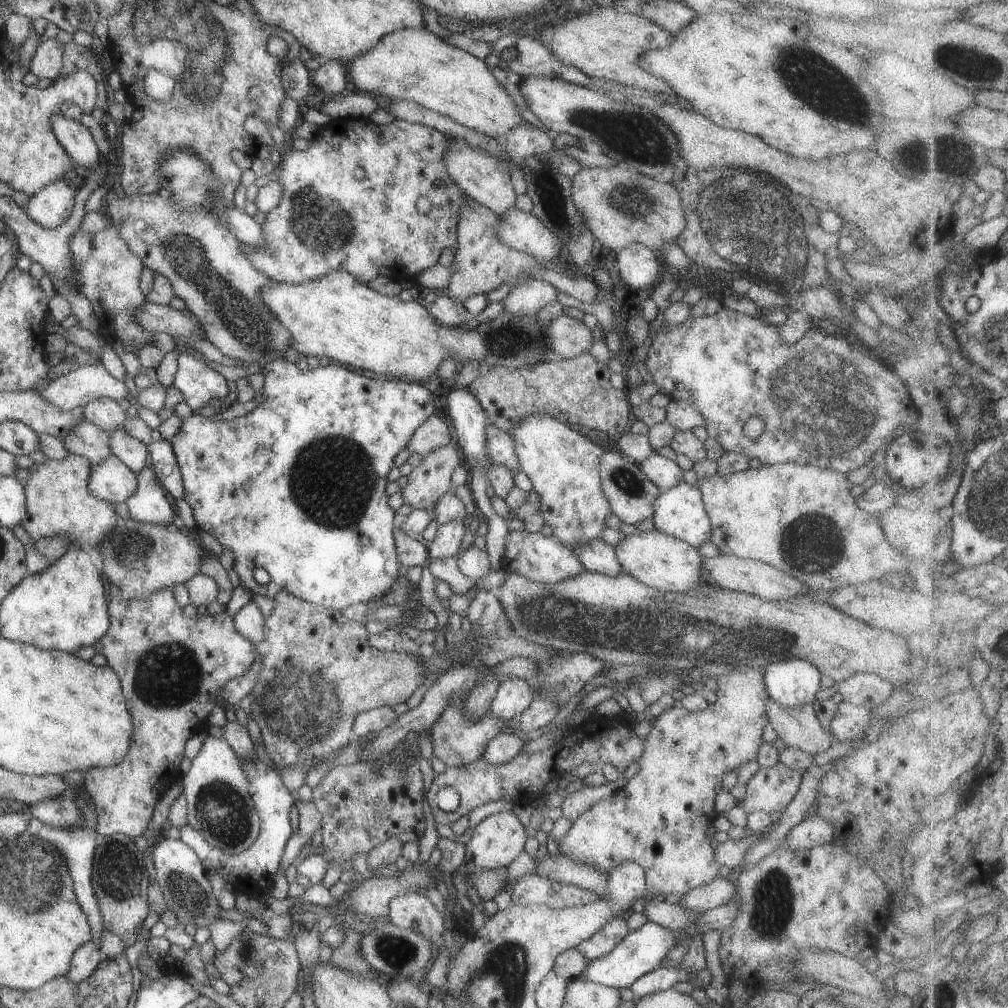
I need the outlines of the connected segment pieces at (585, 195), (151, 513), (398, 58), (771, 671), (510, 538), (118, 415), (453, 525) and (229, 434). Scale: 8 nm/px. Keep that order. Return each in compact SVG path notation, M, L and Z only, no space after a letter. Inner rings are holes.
M620 165L610 168L581 168L571 178L571 194L574 207L584 217L584 226L598 240L602 247L611 252L618 253L625 245L637 242L647 245L649 250L655 252L657 260L661 259L657 254L657 248L662 242L672 242L682 231L686 220L680 205L678 190L671 182L657 182L653 177L635 173Z
M143 467L136 474L135 493L124 500L129 518L151 524L165 524L174 515L167 502L166 490L158 483L154 472Z
M425 24L417 28L406 28L384 34L374 47L357 55L346 63L349 80L361 91L373 93L379 98L396 101L407 99L437 114L449 117L461 126L473 129L488 137L503 137L521 121L513 100L503 86L493 78L483 61L471 53L447 44L441 37L426 29Z
M791 657L766 664L761 670L766 693L778 705L796 707L815 701L821 674L808 660Z
M523 530L506 532L503 569L506 572L515 571L541 584L559 582L585 571L572 550L562 545L555 537L545 537L539 532L527 533Z
M99 397L84 404L81 414L83 420L106 433L115 430L126 417L120 404L109 397Z
M462 520L438 525L433 540L427 543L429 559L456 556L464 530Z
M275 358L265 363L263 374L263 401L256 404L255 408L244 417L224 420L209 420L202 416L192 414L182 420L181 426L172 436L170 442L173 454L180 468L182 478L182 498L191 508L191 514L197 530L210 534L221 544L223 551L232 557L232 568L238 576L239 584L244 586L251 594L260 594L275 600L278 591L284 590L293 597L333 610L343 610L351 604L359 602L373 602L384 595L391 583L397 578L396 546L392 535L392 520L394 511L387 505L385 495L386 476L393 466L393 458L406 448L411 433L429 415L440 413L436 398L421 383L399 380L376 380L366 378L361 372L350 370L343 365L329 362L326 366L299 370L295 363L285 359ZM253 568L263 568L269 575L267 584L258 584L253 580Z

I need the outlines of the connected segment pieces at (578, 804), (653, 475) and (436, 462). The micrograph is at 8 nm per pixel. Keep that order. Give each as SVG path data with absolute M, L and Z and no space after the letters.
M619 776L615 780L598 787L583 786L579 790L573 791L564 798L561 804L562 816L573 822L575 818L591 808L598 800L604 799L611 795L613 791L627 784L628 780L628 778Z
M654 452L642 460L639 465L641 472L661 490L671 488L682 480L683 471L675 461Z
M450 443L423 455L421 463L406 476L407 483L400 489L402 499L413 509L431 509L436 500L451 489L449 477L459 464L456 445Z

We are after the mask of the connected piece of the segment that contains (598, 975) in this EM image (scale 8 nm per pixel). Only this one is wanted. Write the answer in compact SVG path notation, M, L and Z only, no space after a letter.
M646 921L635 930L629 931L621 942L603 956L588 962L585 970L577 977L613 988L628 988L640 976L659 968L661 959L676 944L676 939L682 936L677 929L668 929L661 925Z

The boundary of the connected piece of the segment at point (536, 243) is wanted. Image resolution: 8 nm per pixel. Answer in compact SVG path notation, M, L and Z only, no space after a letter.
M515 207L498 218L494 230L497 240L513 250L524 252L535 259L553 261L563 248L558 237L531 212L523 212Z

